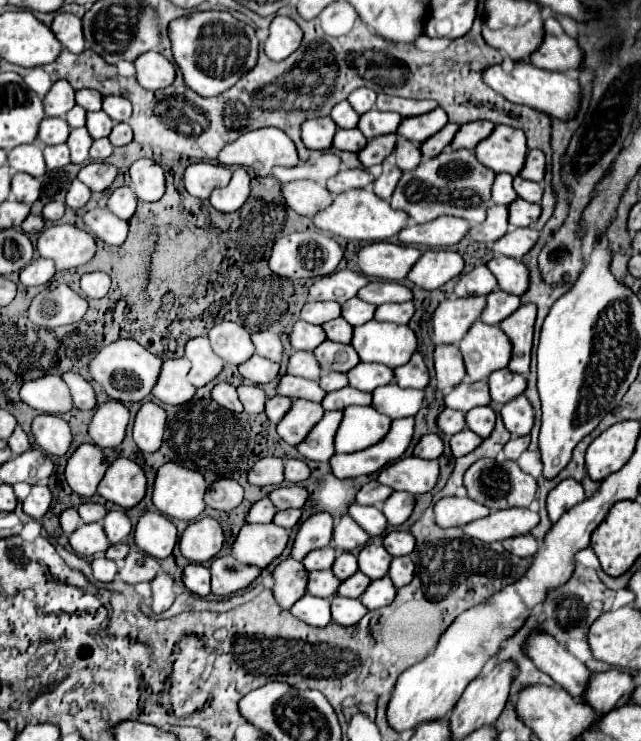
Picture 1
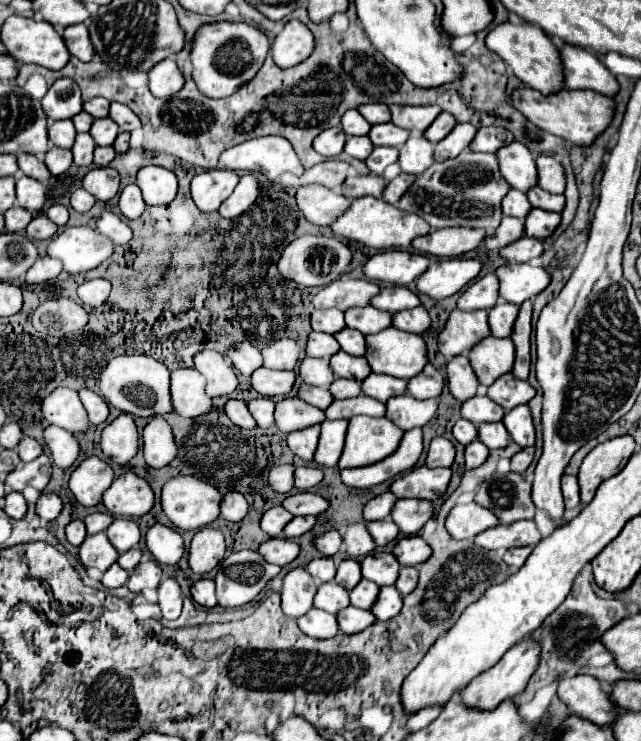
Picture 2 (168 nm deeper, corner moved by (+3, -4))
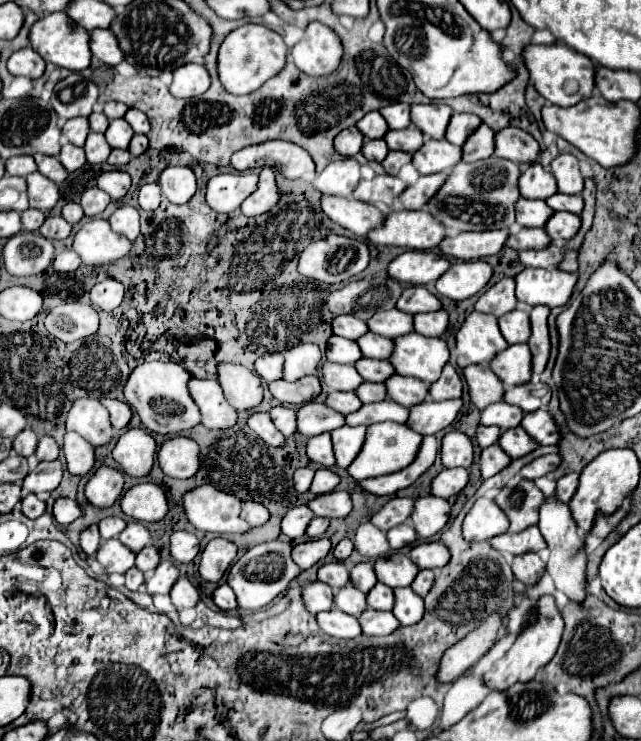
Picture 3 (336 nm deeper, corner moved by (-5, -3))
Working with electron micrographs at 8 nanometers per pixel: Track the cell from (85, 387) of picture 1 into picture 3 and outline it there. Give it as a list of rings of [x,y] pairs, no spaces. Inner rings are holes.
[[[101,398],[101,404],[109,410],[113,428],[117,428],[117,430],[127,428],[127,424],[129,424],[131,418],[133,418],[133,410],[131,410],[129,404],[119,402],[119,400],[111,400],[111,398]]]

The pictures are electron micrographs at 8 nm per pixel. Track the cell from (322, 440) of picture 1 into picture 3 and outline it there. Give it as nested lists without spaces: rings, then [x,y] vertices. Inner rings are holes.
[[[341,426],[337,430],[331,432],[333,438],[333,448],[335,448],[335,458],[337,458],[337,466],[339,468],[347,468],[357,454],[361,452],[361,446],[365,442],[365,426]]]

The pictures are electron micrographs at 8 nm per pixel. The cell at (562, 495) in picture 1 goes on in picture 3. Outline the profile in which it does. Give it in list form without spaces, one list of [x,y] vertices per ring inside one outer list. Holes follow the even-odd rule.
[[[567,474],[563,478],[557,480],[557,488],[555,488],[555,498],[561,502],[569,502],[577,490],[579,484],[579,474]]]

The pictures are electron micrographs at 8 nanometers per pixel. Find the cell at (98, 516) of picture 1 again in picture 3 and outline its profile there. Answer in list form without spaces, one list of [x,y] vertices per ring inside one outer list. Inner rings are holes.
[[[103,518],[99,522],[99,532],[101,532],[101,538],[103,540],[109,540],[109,538],[117,538],[123,530],[125,530],[125,520],[123,518]]]

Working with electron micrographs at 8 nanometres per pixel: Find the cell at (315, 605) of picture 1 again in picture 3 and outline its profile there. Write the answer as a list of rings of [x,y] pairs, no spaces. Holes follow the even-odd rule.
[[[333,608],[329,612],[319,612],[317,614],[317,622],[321,626],[321,630],[333,638],[357,638],[361,634],[361,624],[357,618]]]

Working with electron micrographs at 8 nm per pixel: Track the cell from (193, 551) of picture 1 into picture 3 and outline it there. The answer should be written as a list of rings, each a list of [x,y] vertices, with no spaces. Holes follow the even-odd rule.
[[[225,538],[211,540],[201,554],[201,564],[199,564],[201,578],[207,582],[219,582],[235,556],[237,556],[237,546],[233,542]]]

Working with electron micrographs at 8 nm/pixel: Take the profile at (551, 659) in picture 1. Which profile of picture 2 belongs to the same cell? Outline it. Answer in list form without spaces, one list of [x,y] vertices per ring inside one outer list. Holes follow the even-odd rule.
[[[575,675],[559,679],[559,699],[571,713],[591,719],[597,725],[609,725],[617,717],[617,709],[609,701],[609,693],[601,689],[599,681],[591,675]]]

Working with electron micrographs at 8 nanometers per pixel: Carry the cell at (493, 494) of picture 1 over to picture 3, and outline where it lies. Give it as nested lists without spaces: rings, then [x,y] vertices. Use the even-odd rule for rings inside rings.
[[[519,480],[507,484],[495,498],[497,506],[507,514],[511,522],[511,532],[521,532],[537,524],[541,502],[545,502],[543,492],[531,480]]]

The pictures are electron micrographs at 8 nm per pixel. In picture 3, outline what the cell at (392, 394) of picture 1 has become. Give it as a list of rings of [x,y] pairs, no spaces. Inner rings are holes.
[[[425,400],[423,404],[411,408],[407,426],[423,436],[437,434],[457,418],[461,406],[463,406],[461,400],[443,400],[443,402]]]

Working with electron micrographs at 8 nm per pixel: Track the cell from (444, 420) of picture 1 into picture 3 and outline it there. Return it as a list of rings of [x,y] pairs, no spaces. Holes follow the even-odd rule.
[[[479,426],[477,428],[477,442],[481,448],[487,448],[491,444],[495,444],[501,436],[501,430],[497,426]]]

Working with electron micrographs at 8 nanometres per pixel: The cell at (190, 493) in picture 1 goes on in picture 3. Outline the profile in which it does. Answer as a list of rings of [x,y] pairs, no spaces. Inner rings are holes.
[[[199,486],[185,494],[183,508],[189,522],[201,532],[245,534],[251,530],[241,520],[241,500],[213,486]]]

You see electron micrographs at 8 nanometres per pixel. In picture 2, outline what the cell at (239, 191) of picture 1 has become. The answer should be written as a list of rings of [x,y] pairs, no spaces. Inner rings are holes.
[[[245,173],[245,175],[241,175],[235,191],[225,199],[225,203],[221,203],[221,209],[217,209],[217,211],[225,219],[239,217],[243,211],[247,211],[253,205],[257,195],[259,195],[257,179],[251,173]]]

